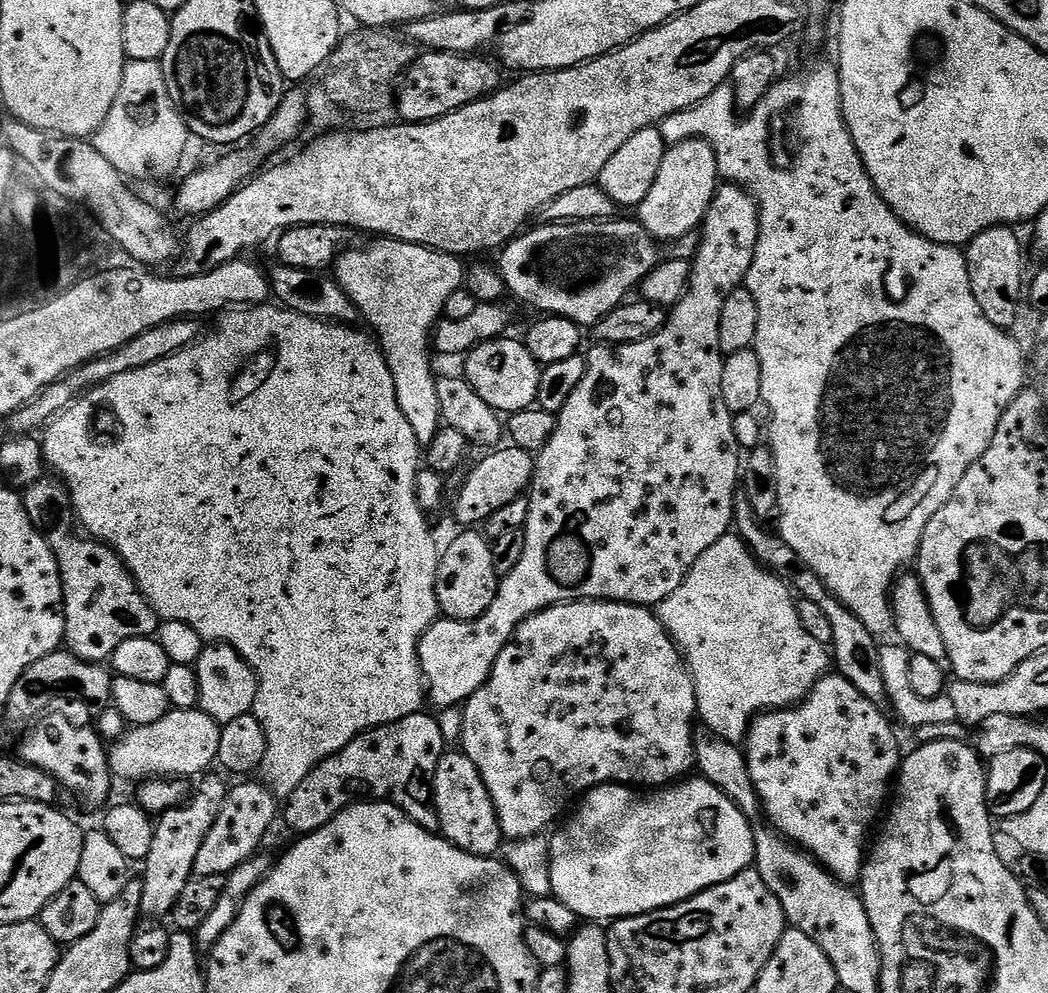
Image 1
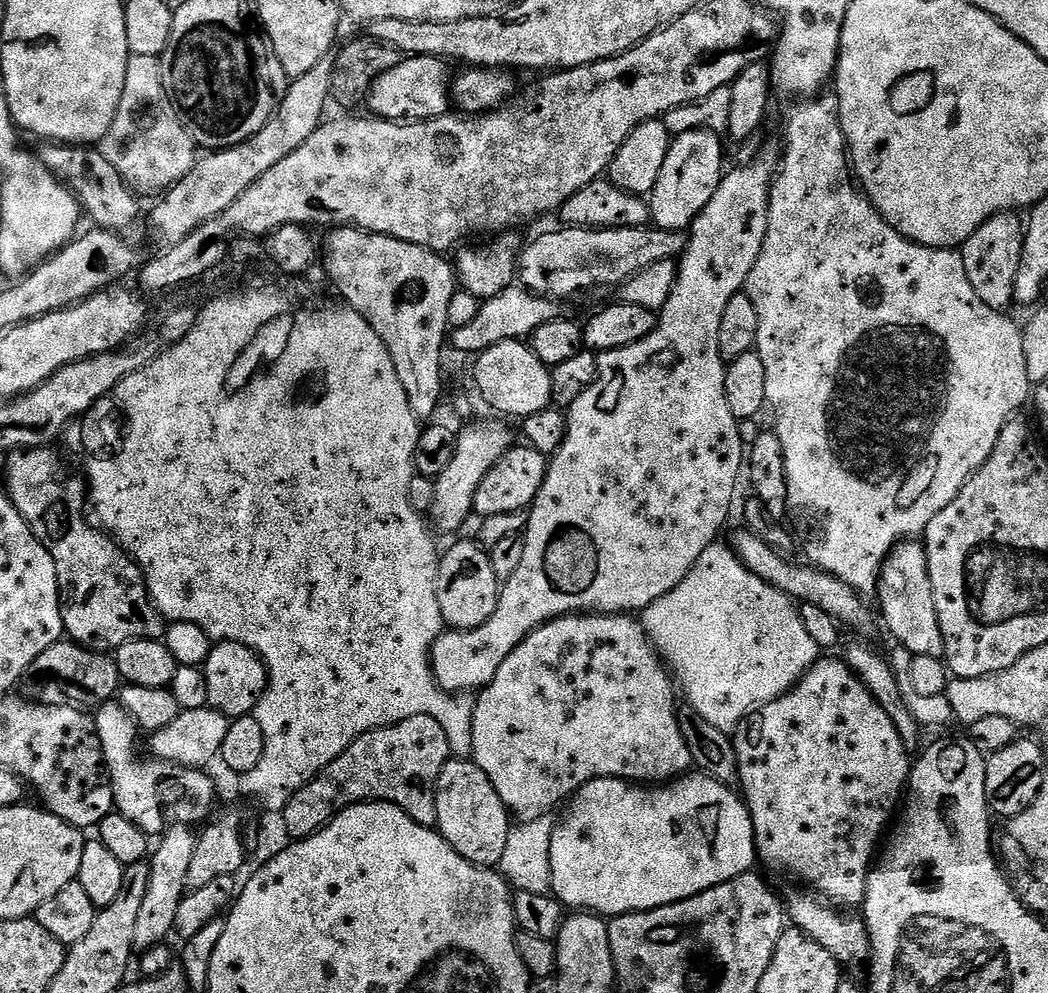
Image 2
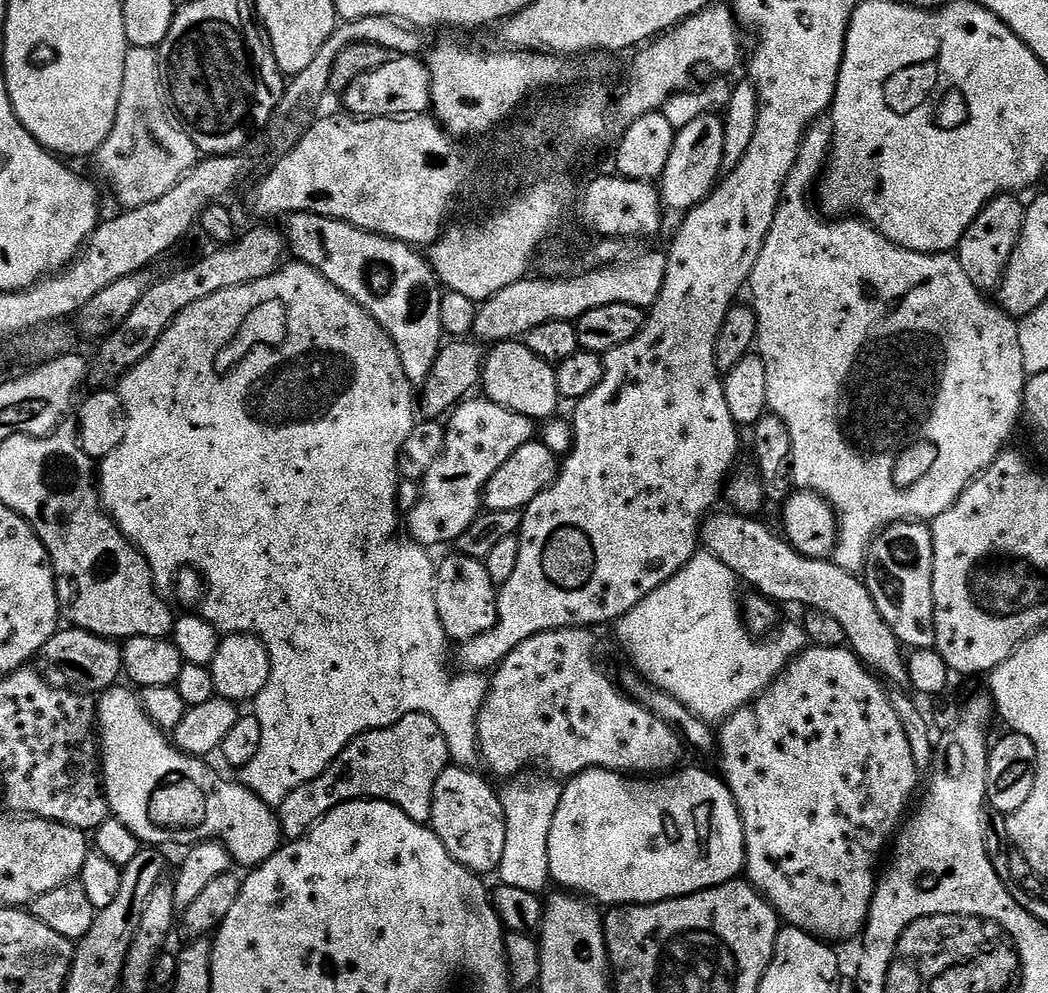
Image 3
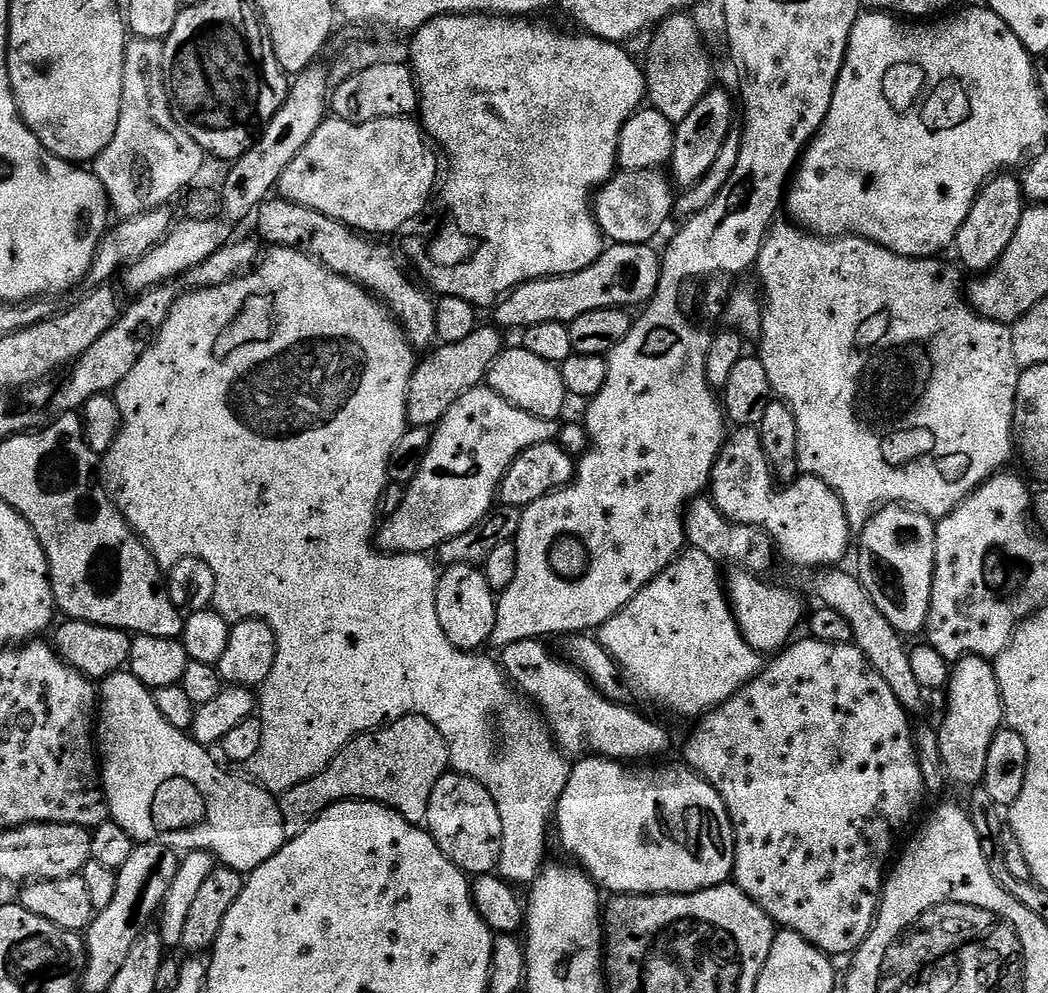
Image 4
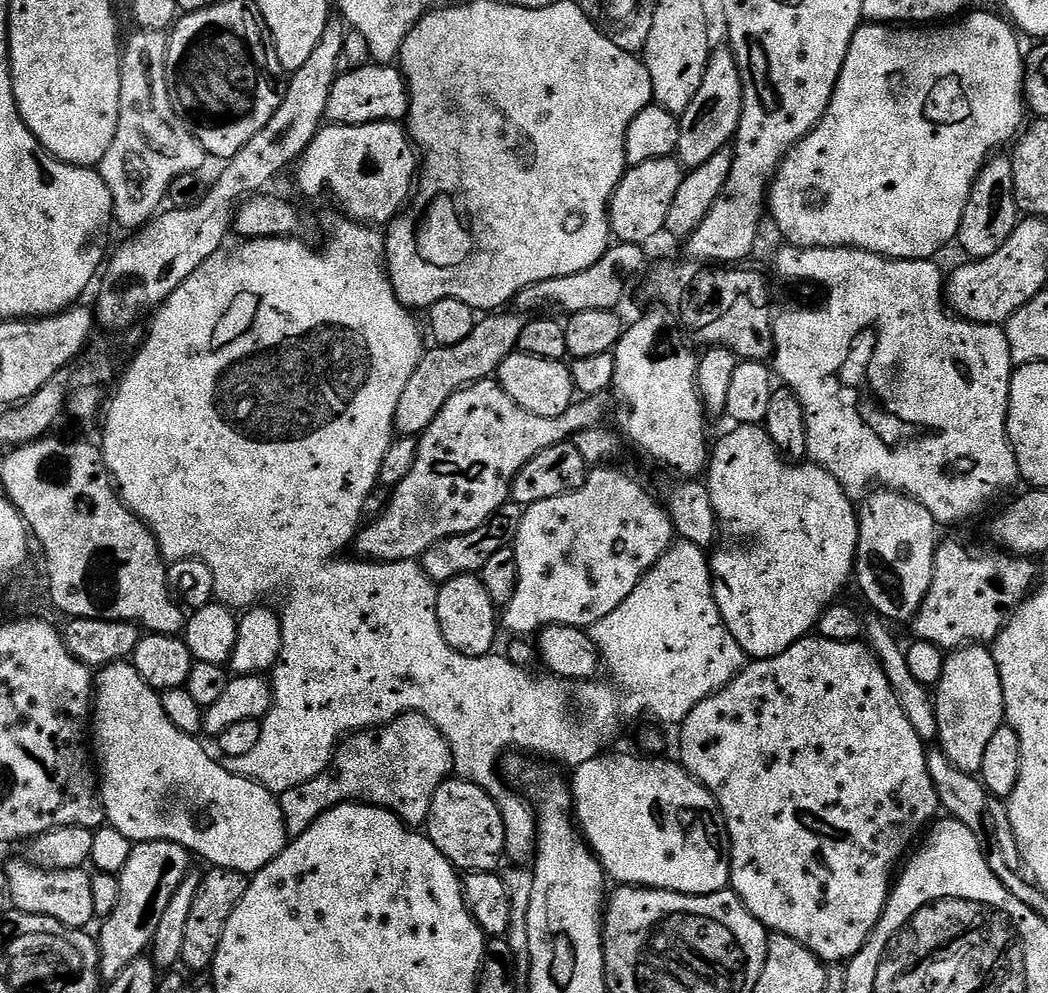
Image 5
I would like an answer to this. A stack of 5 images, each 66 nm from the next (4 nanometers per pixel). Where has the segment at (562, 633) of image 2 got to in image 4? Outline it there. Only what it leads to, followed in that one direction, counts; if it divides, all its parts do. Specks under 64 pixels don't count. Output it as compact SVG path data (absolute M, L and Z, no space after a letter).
M538 639L523 640L506 646L502 650L502 656L504 656L502 667L509 681L542 713L543 719L554 737L554 743L561 753L572 758L591 754L602 756L605 760L644 762L647 761L644 760L647 756L656 756L659 752L667 750L668 736L654 721L647 720L642 713L635 712L632 708L624 708L628 706L623 703L608 699L592 685L588 677L581 674L580 669L573 668L567 659L559 660L544 644L547 643L543 639Z

